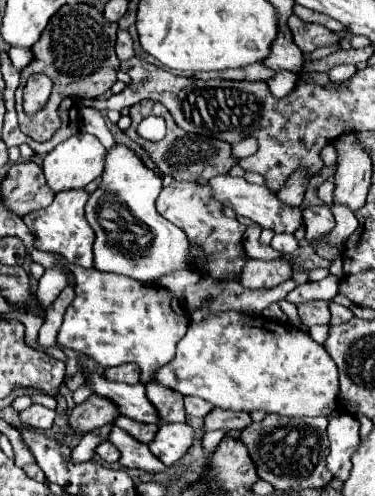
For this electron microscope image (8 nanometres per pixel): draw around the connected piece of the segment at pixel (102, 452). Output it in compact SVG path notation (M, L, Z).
M109 440L103 442L103 444L99 444L99 446L95 448L95 452L97 452L97 456L99 456L103 462L107 462L107 464L113 464L113 462L119 460L119 450L117 450Z

